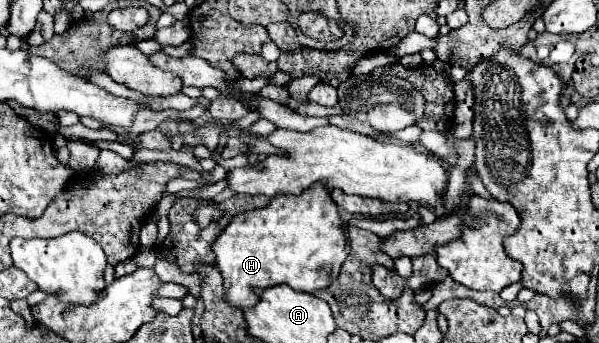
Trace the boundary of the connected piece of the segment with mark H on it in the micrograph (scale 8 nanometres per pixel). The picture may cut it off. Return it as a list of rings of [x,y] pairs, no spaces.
[[[312,185],[312,189],[306,189],[302,195],[276,195],[270,199],[270,203],[272,205],[268,207],[236,215],[212,245],[216,267],[224,277],[224,297],[230,305],[236,305],[242,311],[254,307],[260,299],[256,289],[282,283],[306,293],[326,289],[338,277],[338,271],[348,257],[348,241],[344,235],[342,219],[324,185]]]

